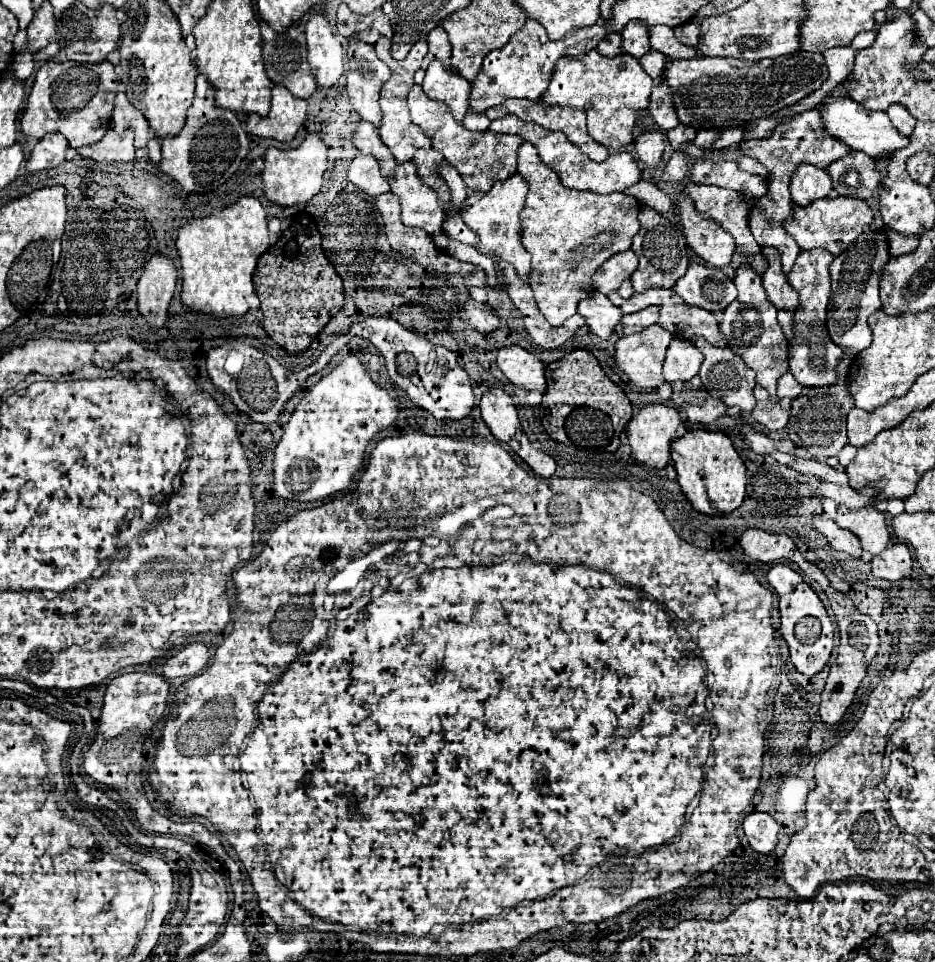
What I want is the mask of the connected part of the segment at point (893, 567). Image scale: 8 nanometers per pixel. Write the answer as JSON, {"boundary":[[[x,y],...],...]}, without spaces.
{"boundary":[[[901,542],[889,544],[887,550],[873,556],[873,560],[871,560],[871,572],[875,578],[895,582],[895,580],[911,576],[911,570],[913,570],[911,552],[909,552],[907,544],[901,544]]]}

